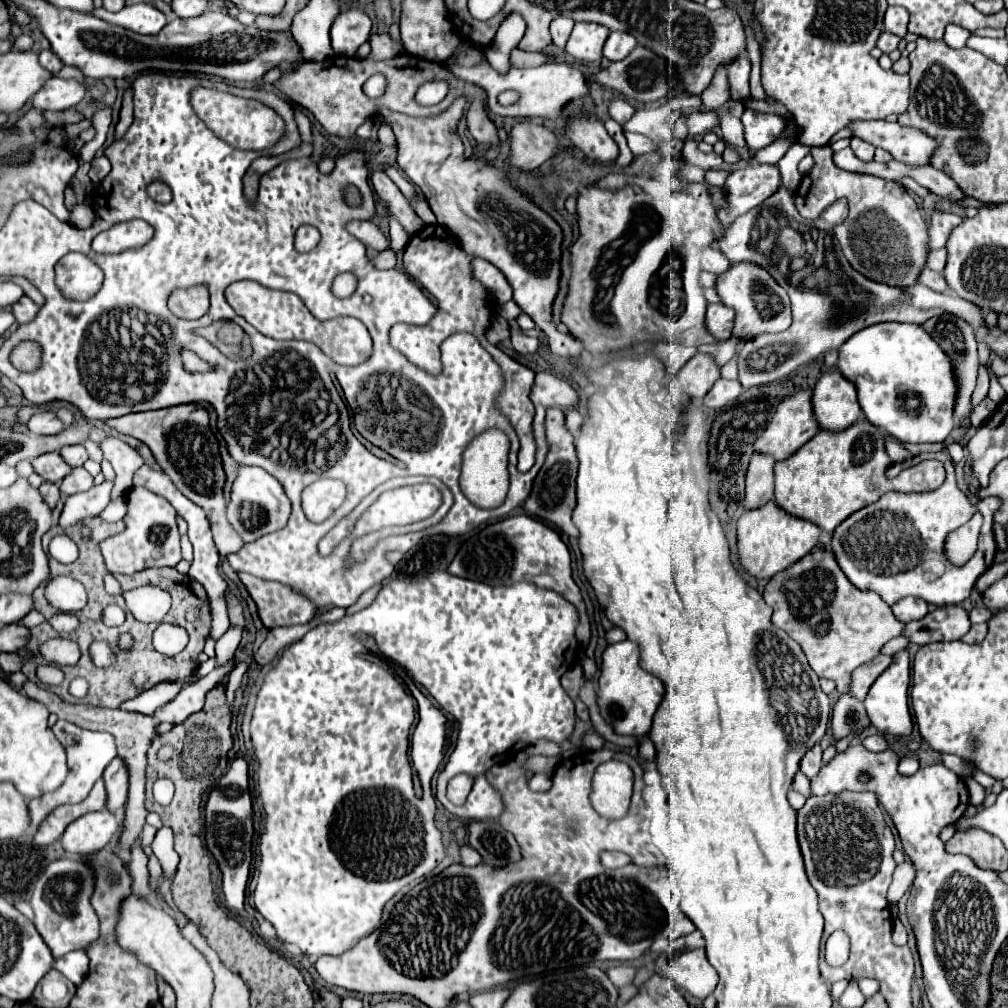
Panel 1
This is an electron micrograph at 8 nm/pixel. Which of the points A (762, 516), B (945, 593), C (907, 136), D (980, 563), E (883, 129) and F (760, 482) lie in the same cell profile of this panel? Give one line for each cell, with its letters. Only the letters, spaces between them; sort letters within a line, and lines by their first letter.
A
B D
C E
F

